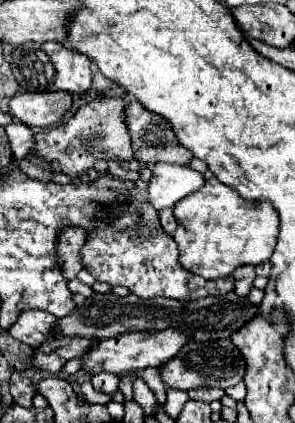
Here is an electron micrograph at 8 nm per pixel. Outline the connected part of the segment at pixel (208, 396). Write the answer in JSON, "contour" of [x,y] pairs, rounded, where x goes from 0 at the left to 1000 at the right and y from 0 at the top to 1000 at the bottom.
{"contour":[[[664,917],[664,922],[644,922],[637,936],[658,946],[685,946],[685,950],[725,950],[725,946],[746,946],[759,936],[759,922],[746,922],[746,917]]]}

